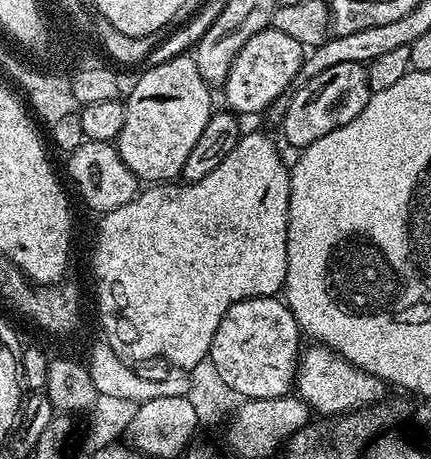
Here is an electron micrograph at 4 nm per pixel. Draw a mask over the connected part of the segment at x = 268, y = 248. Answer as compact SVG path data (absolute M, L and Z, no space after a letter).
M262 132L239 135L236 146L208 174L199 180L189 182L154 182L143 187L124 206L105 213L98 224L98 237L94 240L94 253L90 256L90 268L94 271L94 300L98 303L98 320L106 331L104 340L110 344L120 359L129 361L130 356L138 360L154 360L163 356L174 368L191 370L210 355L212 338L216 326L228 314L236 302L257 296L278 296L283 291L288 270L288 202L290 201L290 168L282 161L278 148Z

